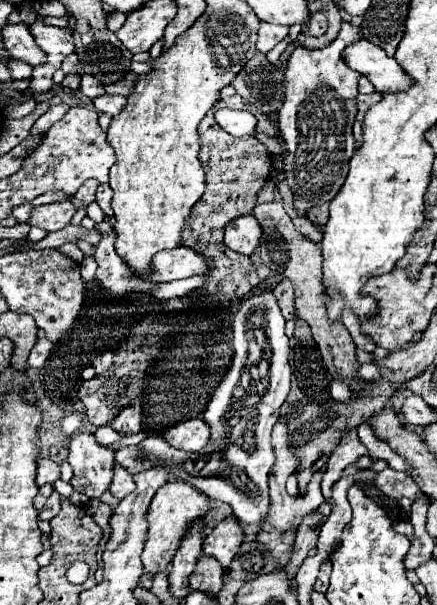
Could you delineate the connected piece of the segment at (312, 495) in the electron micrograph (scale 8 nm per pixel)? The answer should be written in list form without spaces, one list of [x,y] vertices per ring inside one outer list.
[[[278,422],[274,426],[274,432],[272,432],[272,446],[274,446],[274,454],[276,454],[276,462],[270,470],[270,510],[268,510],[268,516],[266,520],[262,522],[260,526],[260,532],[256,536],[258,542],[262,542],[264,546],[268,546],[268,550],[272,552],[274,560],[276,560],[276,570],[282,570],[286,568],[286,564],[290,562],[290,556],[292,556],[292,550],[294,550],[294,538],[296,538],[296,532],[298,532],[298,526],[302,522],[302,518],[306,514],[310,514],[312,510],[316,510],[322,502],[324,502],[324,496],[321,492],[321,474],[314,474],[311,482],[308,486],[308,491],[303,496],[290,496],[286,492],[286,480],[290,474],[294,474],[296,470],[296,456],[290,452],[288,448],[288,430],[286,430],[286,424]]]

